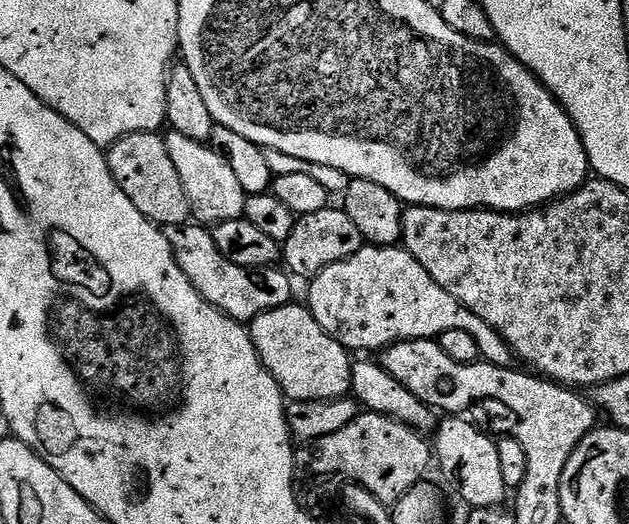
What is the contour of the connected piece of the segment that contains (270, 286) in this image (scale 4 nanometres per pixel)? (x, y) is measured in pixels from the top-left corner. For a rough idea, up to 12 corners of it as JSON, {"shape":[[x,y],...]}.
{"shape":[[200,223],[164,230],[191,287],[248,323],[294,300],[284,268],[223,259]]}

